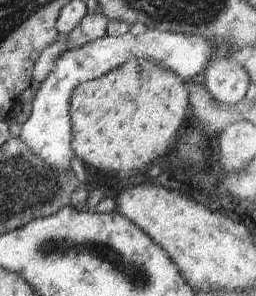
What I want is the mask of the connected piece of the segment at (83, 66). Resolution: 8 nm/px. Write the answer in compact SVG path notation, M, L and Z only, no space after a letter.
M148 29L143 34L134 35L131 32L122 36L104 36L98 40L92 40L88 44L66 49L58 56L52 71L46 80L40 84L36 97L32 102L32 112L30 118L22 125L22 132L19 138L26 144L26 148L44 160L50 168L56 170L73 170L73 159L76 157L72 150L72 120L70 119L70 98L72 90L78 88L80 84L96 80L110 70L118 68L132 59L144 58L160 64L162 68L170 70L180 76L183 81L192 79L198 74L204 74L208 68L210 60L214 60L214 55L220 58L233 58L233 54L238 50L224 48L222 44L230 42L220 42L214 45L212 40L206 36L198 34L178 34L178 32L167 32L157 29Z

